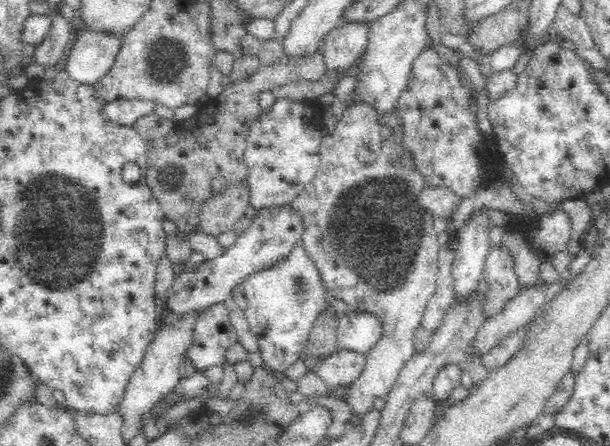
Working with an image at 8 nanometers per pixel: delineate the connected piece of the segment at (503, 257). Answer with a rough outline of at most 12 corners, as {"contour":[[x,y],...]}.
{"contour":[[487,246],[477,290],[484,321],[520,293],[517,258]]}

